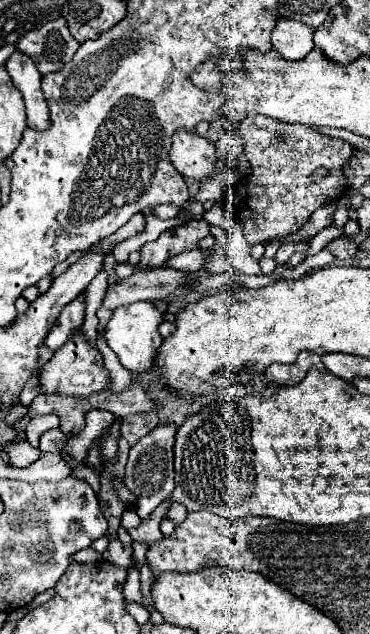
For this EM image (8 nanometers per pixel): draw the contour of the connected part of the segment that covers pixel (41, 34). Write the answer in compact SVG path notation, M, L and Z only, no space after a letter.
M63 19L49 21L17 41L17 49L29 55L43 75L59 71L75 55L79 45Z

